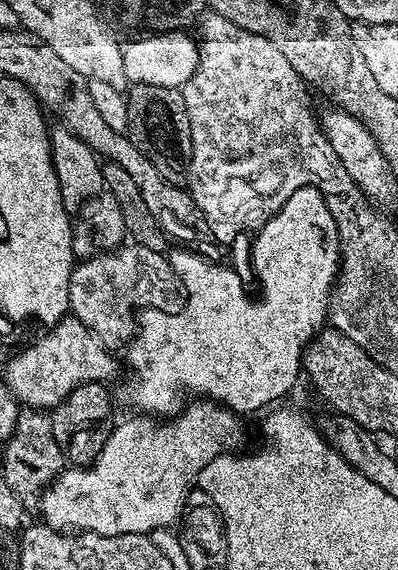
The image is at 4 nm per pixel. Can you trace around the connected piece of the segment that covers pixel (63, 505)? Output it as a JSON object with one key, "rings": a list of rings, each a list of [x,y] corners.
{"rings":[[[195,400],[184,405],[178,414],[160,420],[155,416],[127,418],[112,429],[102,452],[89,466],[75,466],[63,473],[43,491],[42,521],[52,530],[80,534],[146,534],[163,530],[180,521],[185,513],[187,496],[198,483],[201,468],[225,452],[235,452],[243,442],[244,419],[233,410],[210,400]]]}

